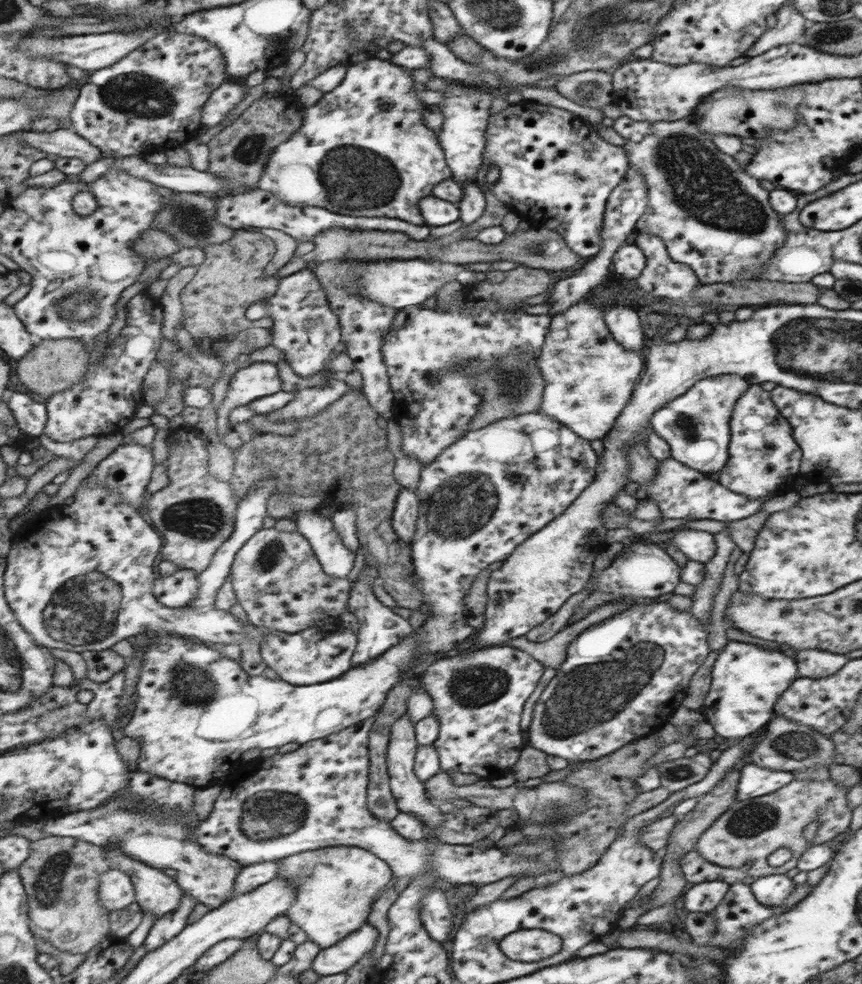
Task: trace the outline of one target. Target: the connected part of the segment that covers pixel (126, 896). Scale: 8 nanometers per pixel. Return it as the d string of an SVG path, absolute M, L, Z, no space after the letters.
M112 869L100 878L100 902L110 911L122 910L137 902L137 886L130 873Z

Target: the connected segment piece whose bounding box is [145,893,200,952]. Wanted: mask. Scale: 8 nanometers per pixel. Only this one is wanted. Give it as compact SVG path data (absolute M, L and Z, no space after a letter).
M185 893L183 905L176 910L176 913L168 914L166 917L160 919L154 925L152 931L150 931L151 935L145 942L148 952L158 950L160 946L164 946L166 942L178 936L189 925L188 918L190 918L190 914L194 912L194 908L196 908L196 904L198 903L200 903L198 902L198 898Z

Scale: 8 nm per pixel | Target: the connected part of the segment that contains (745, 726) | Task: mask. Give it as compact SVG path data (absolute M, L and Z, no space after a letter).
M732 640L718 650L710 675L710 690L700 711L712 724L717 739L740 740L774 720L779 698L800 677L798 662L786 653Z

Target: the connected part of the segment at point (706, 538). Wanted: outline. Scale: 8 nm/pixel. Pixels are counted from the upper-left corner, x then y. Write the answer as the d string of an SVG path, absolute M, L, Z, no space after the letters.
M694 525L675 532L670 542L669 545L673 544L678 547L688 559L698 561L704 565L712 560L718 550L715 536L710 532L698 530Z

